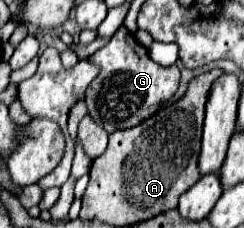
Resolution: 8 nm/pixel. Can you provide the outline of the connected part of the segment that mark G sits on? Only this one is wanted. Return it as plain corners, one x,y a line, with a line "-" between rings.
119,28
111,42
105,48
97,50
89,60
97,64
101,72
91,82
85,94
85,104
93,122
103,126
109,134
115,130
133,128
143,120
151,118
161,104
167,104
175,96
179,88
179,68
161,68
159,64
155,64
149,58
147,48
139,46
133,34
125,28

